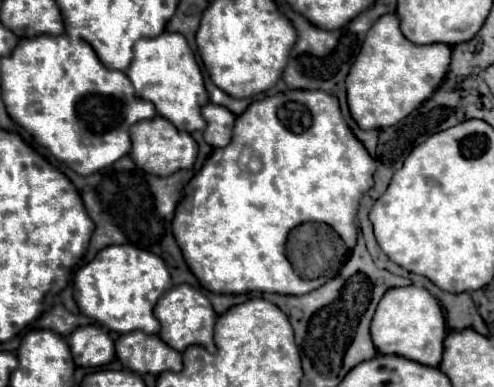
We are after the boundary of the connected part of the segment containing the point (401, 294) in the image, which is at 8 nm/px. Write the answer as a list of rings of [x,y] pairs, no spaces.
[[[403,286],[385,292],[371,322],[371,338],[381,354],[397,354],[425,366],[439,366],[445,338],[445,318],[437,300],[421,286]]]

